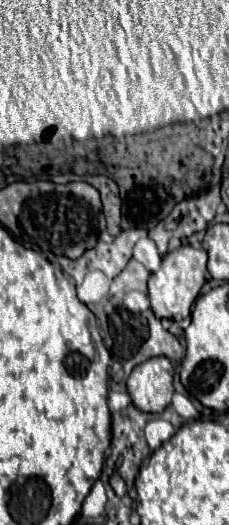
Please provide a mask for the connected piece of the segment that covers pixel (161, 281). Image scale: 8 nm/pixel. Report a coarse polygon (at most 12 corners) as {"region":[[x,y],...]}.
{"region":[[182,245],[148,279],[158,319],[182,321],[206,281],[206,251]]}

